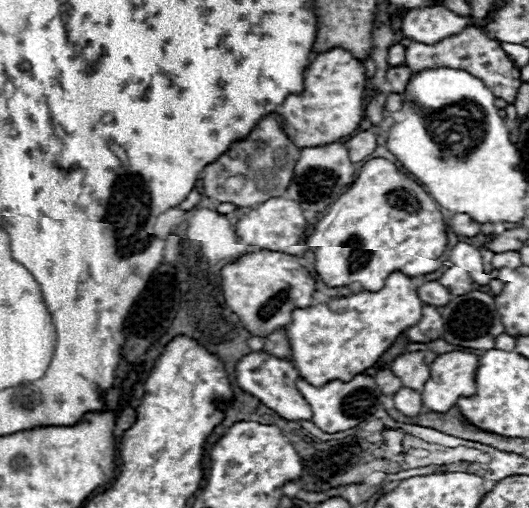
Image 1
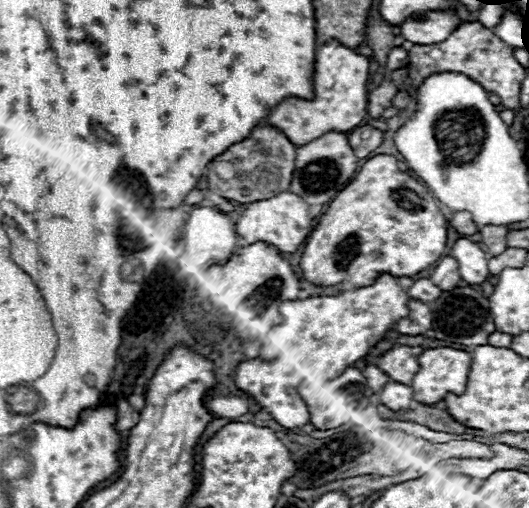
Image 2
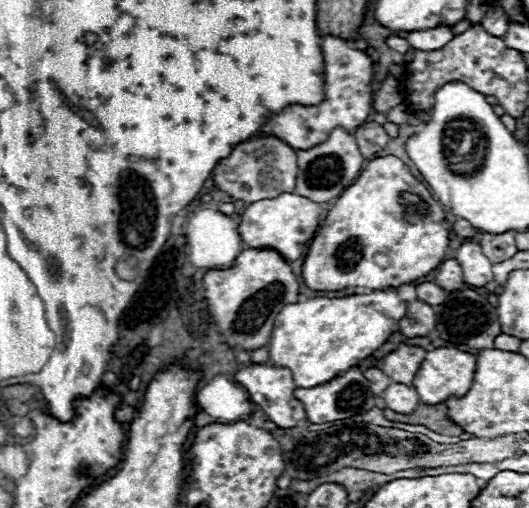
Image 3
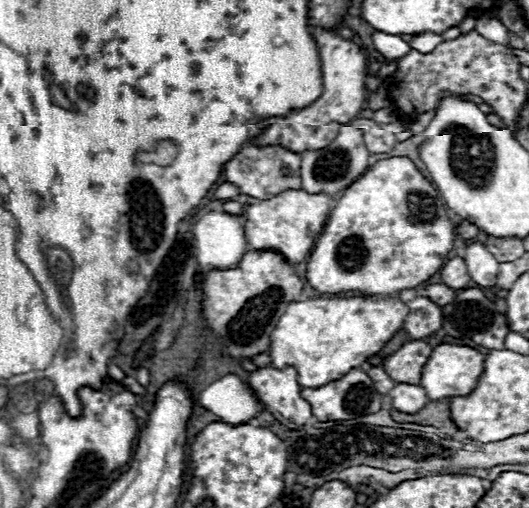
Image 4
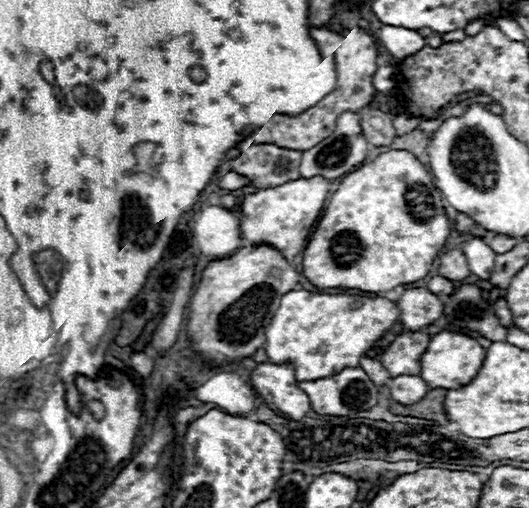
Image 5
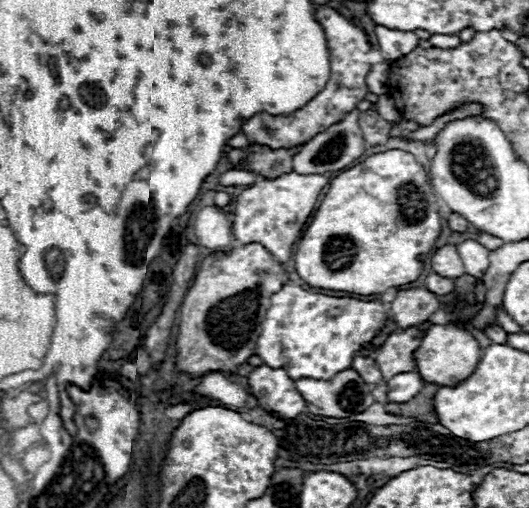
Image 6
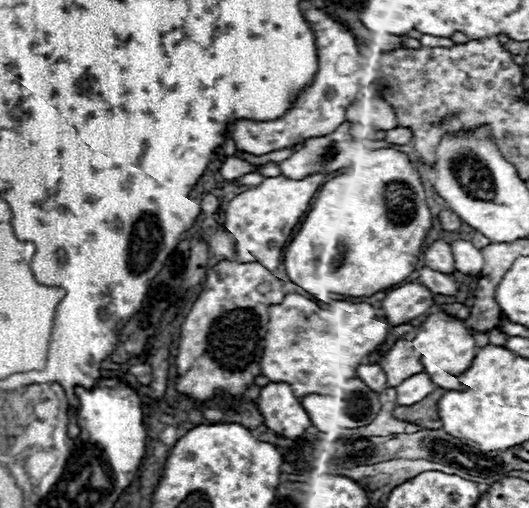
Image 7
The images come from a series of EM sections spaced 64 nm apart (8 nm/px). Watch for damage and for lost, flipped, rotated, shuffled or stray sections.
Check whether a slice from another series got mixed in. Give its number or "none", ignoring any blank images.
none

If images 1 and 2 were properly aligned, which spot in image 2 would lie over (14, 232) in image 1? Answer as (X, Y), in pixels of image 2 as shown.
(12, 234)

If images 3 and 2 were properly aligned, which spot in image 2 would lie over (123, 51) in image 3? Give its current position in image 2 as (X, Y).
(119, 48)

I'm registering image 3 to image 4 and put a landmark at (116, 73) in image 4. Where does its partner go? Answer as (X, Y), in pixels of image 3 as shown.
(123, 73)

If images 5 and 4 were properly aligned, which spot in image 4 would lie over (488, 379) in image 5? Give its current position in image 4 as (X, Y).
(490, 386)

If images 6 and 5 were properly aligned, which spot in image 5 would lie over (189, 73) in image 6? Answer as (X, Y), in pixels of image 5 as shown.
(184, 87)

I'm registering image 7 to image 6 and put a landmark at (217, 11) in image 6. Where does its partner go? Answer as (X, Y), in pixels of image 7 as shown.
(209, 17)

